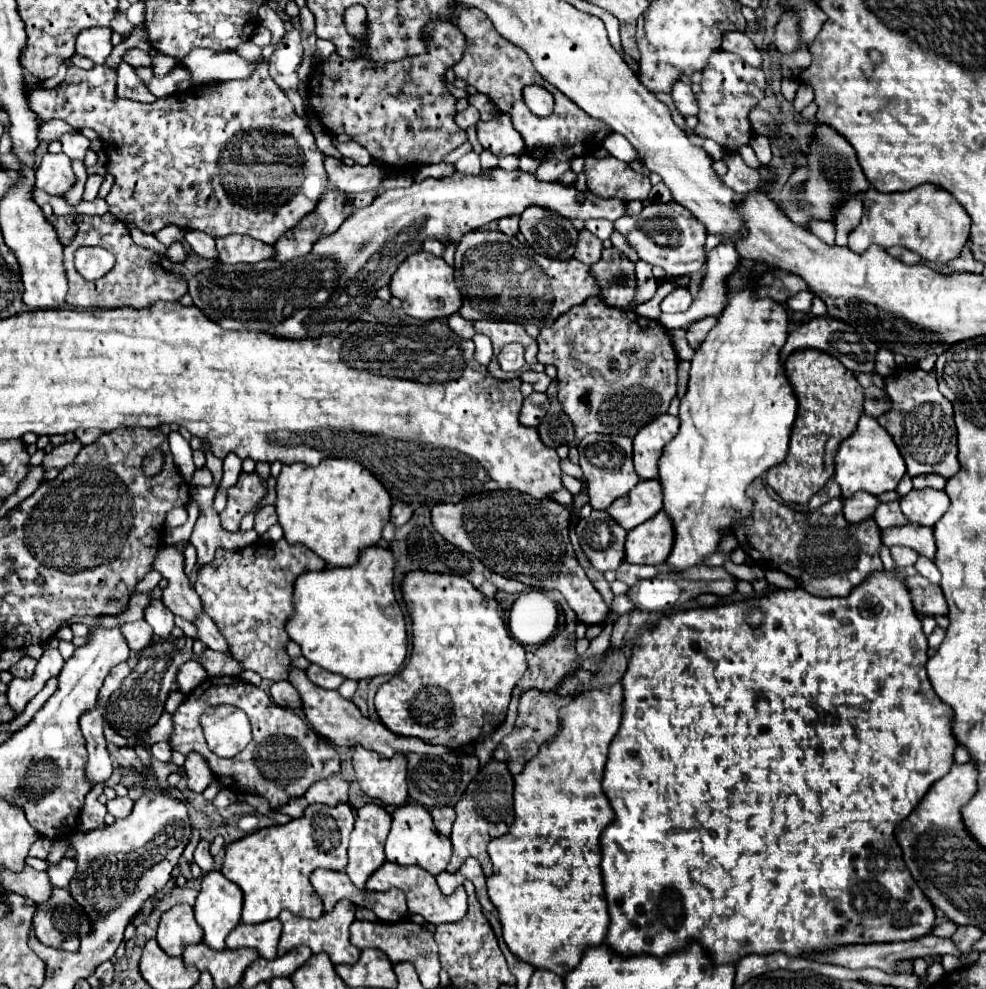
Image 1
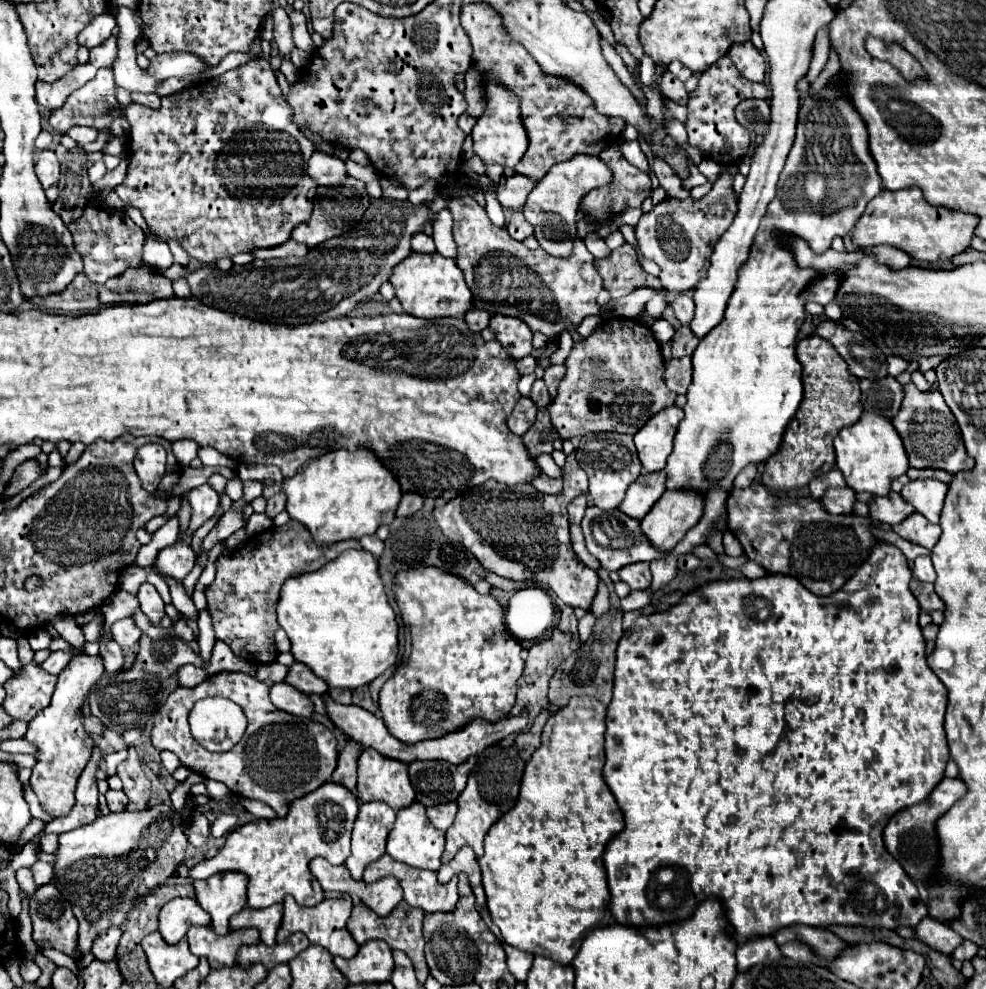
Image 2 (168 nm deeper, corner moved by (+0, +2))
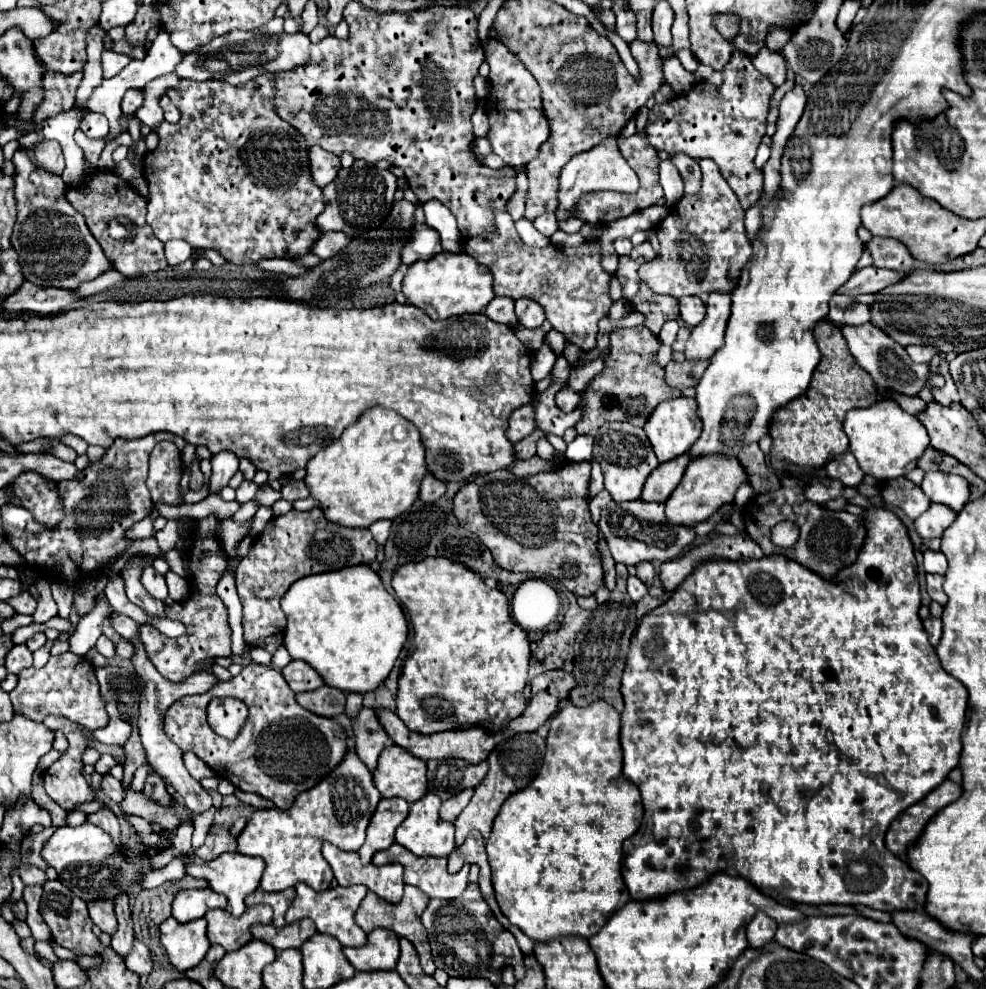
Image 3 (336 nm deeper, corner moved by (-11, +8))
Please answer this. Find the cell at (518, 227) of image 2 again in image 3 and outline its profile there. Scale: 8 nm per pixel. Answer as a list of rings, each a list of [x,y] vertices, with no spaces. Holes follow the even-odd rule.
[[[542,214],[542,216],[536,216],[536,218],[532,220],[532,224],[534,224],[534,228],[536,228],[538,232],[542,232],[544,236],[552,236],[552,234],[558,230],[558,224],[556,224],[554,214]]]

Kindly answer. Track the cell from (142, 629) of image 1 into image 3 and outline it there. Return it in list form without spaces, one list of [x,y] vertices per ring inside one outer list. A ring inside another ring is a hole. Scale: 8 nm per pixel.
[[[112,616],[110,624],[112,624],[112,628],[114,628],[124,640],[134,638],[134,636],[138,634],[138,630],[140,630],[140,624],[138,624],[136,620],[128,618],[128,616]]]

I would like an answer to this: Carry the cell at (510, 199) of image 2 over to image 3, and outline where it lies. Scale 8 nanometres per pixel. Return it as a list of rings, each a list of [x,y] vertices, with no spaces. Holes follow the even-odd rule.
[[[348,2],[348,6],[344,8],[344,20],[350,28],[348,38],[346,40],[336,40],[336,36],[326,36],[322,42],[312,44],[310,50],[310,60],[306,62],[306,66],[298,66],[290,72],[278,72],[276,74],[276,94],[274,94],[274,104],[276,104],[276,112],[280,114],[282,120],[290,122],[296,130],[300,130],[300,134],[306,138],[308,146],[322,146],[328,152],[334,154],[342,154],[342,152],[350,152],[356,160],[366,160],[368,164],[374,164],[378,160],[386,160],[392,166],[398,166],[404,170],[404,176],[410,184],[410,188],[418,194],[420,202],[426,202],[430,198],[440,200],[458,220],[458,228],[460,234],[464,238],[472,238],[472,236],[482,236],[484,232],[492,230],[492,208],[500,208],[504,210],[504,204],[508,202],[508,198],[514,194],[516,190],[516,170],[510,166],[504,166],[502,170],[492,170],[492,168],[484,168],[474,152],[472,152],[472,142],[474,142],[474,134],[472,134],[472,122],[470,116],[476,110],[476,94],[474,94],[474,86],[472,80],[478,74],[478,66],[484,62],[484,50],[478,42],[476,36],[476,26],[478,26],[478,18],[472,12],[472,8],[468,6],[428,6],[426,10],[412,10],[412,12],[376,12],[376,10],[368,10],[366,6],[360,6],[360,2]],[[346,98],[356,98],[352,106],[344,108]]]

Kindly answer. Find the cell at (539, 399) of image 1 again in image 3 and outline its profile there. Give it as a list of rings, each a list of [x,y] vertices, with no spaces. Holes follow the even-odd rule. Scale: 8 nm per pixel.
[[[530,402],[512,412],[510,426],[508,426],[508,440],[518,442],[528,434],[532,434],[534,428],[536,428],[536,418],[534,418],[534,406]]]

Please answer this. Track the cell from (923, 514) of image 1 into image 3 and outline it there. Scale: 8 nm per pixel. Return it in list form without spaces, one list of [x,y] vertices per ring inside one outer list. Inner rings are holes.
[[[924,474],[920,488],[932,502],[944,504],[956,512],[962,510],[970,496],[968,482],[956,474]]]

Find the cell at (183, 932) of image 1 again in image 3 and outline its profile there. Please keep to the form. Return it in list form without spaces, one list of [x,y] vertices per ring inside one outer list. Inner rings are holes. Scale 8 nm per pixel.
[[[210,888],[204,890],[182,890],[176,894],[172,904],[172,916],[180,922],[192,922],[202,918],[208,910],[214,908],[226,908],[226,898],[222,894],[212,892]]]

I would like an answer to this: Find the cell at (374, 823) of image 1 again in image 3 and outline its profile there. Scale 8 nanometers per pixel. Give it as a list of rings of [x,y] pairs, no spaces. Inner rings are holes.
[[[388,798],[378,802],[378,808],[372,814],[366,830],[366,842],[358,850],[364,866],[370,864],[372,856],[378,850],[386,850],[388,846],[394,844],[394,832],[408,816],[408,810],[410,810],[410,804],[404,802],[404,798]]]

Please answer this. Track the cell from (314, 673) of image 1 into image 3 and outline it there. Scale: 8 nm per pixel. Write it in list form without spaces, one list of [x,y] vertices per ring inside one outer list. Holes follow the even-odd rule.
[[[292,660],[282,670],[282,676],[286,678],[288,686],[294,692],[306,692],[306,690],[316,690],[324,686],[324,680],[320,678],[320,674],[316,674],[316,670],[308,666],[308,662],[300,662],[300,660]]]

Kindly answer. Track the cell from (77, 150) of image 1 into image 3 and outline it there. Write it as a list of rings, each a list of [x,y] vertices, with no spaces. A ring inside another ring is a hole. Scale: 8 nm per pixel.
[[[86,114],[80,122],[80,130],[88,138],[104,138],[108,134],[108,120],[104,118],[104,114]]]

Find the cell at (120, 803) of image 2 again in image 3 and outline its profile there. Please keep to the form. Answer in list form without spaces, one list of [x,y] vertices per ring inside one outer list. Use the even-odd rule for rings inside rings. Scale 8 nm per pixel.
[[[110,774],[104,776],[104,780],[102,780],[102,788],[104,788],[106,796],[108,796],[110,800],[114,800],[116,804],[120,804],[120,802],[124,800],[124,786],[122,786],[122,782],[118,782],[118,780],[112,778]]]

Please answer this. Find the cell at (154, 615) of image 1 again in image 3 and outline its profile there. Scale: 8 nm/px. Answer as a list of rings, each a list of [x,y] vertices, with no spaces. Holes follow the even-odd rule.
[[[146,566],[142,572],[142,584],[144,588],[156,598],[156,600],[166,600],[168,598],[168,588],[164,582],[164,576],[158,574],[152,566]]]

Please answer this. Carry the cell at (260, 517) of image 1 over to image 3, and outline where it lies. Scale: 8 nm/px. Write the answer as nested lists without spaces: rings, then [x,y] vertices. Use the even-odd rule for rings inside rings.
[[[290,480],[290,482],[286,482],[286,484],[282,486],[280,494],[282,494],[284,500],[294,502],[294,500],[298,500],[298,498],[308,498],[308,488],[306,488],[304,480]]]

